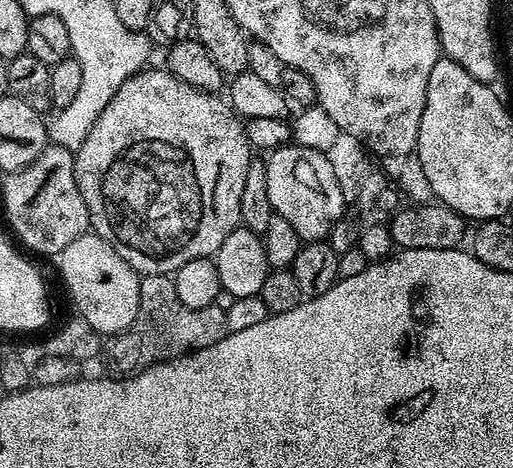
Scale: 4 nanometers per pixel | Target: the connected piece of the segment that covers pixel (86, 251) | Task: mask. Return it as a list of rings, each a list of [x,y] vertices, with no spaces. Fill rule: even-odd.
[[[88,232],[77,236],[73,244],[68,244],[57,256],[59,274],[63,277],[63,286],[71,297],[77,314],[88,321],[99,336],[120,334],[129,324],[133,324],[133,316],[137,316],[137,308],[141,300],[139,271],[131,267],[125,256],[117,253],[117,248],[109,244],[97,233]]]

